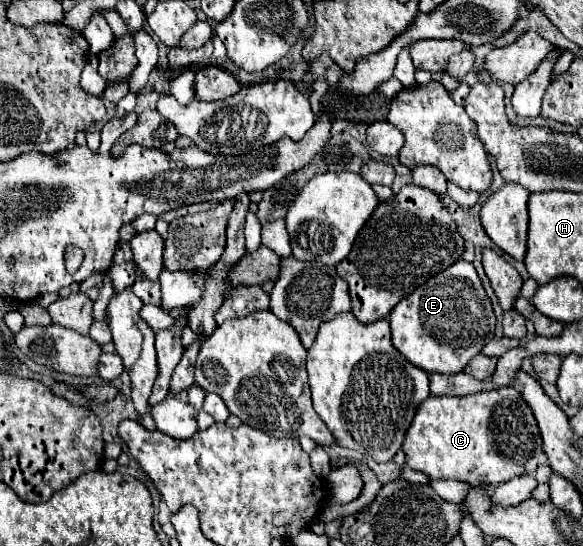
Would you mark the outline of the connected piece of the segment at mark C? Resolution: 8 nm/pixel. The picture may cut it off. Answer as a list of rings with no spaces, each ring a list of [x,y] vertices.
[[[514,385],[480,391],[466,397],[428,397],[416,409],[416,415],[404,435],[402,451],[406,453],[406,465],[426,473],[432,479],[458,479],[468,481],[472,487],[482,483],[498,485],[520,475],[534,475],[536,467],[544,463],[544,451],[540,445],[540,433],[536,419]]]

